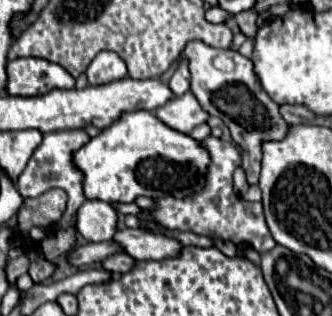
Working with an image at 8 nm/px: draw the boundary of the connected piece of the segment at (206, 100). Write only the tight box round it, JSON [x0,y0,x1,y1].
[184,42,290,184]

